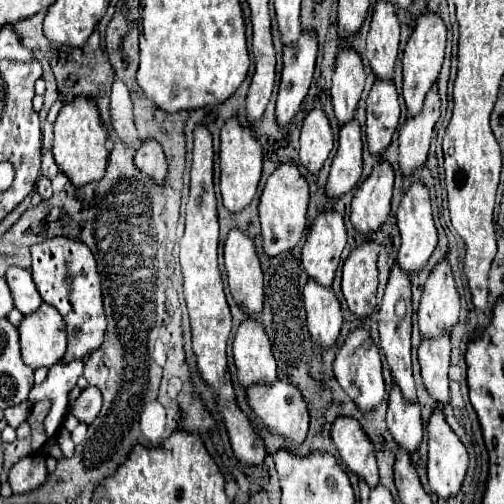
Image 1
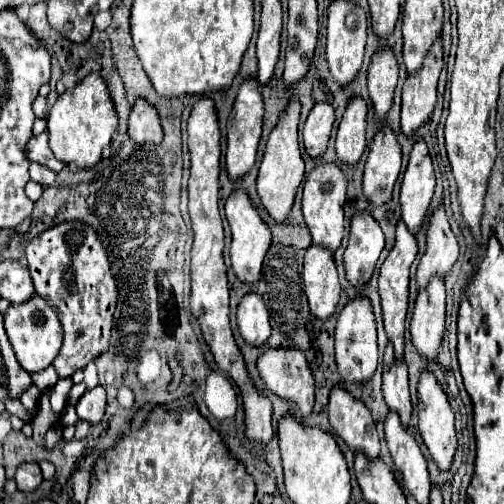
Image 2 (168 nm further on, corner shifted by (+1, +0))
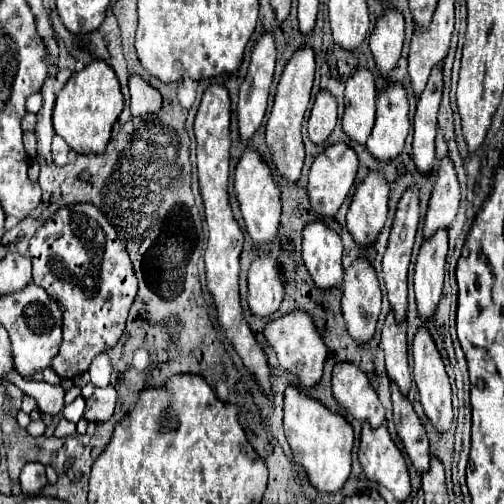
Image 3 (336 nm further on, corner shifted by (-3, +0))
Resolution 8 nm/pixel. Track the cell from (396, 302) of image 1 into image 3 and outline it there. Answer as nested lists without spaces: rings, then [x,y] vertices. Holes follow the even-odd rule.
[[[410,186],[398,202],[394,224],[392,224],[390,238],[388,238],[388,248],[382,258],[382,276],[384,276],[386,288],[388,288],[388,298],[390,298],[390,306],[396,316],[396,322],[402,322],[406,318],[406,294],[408,294],[406,278],[408,278],[408,266],[410,266],[410,254],[412,254],[412,246],[414,246],[416,228],[418,228],[418,186]]]

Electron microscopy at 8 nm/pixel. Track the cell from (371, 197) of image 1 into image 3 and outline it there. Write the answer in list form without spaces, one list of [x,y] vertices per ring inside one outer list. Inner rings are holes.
[[[388,84],[378,92],[376,124],[366,142],[366,148],[378,160],[396,158],[404,150],[408,130],[410,122],[406,88],[402,84]]]

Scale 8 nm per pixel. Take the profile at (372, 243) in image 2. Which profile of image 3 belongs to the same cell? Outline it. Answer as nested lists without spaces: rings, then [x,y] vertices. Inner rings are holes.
[[[370,172],[358,184],[348,208],[348,232],[360,248],[376,242],[378,232],[386,222],[390,186],[382,172]]]

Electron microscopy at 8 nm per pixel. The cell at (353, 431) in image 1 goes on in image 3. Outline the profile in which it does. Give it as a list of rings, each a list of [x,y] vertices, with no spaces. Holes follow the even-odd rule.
[[[340,362],[334,366],[332,392],[350,416],[370,422],[372,428],[384,422],[384,406],[378,400],[376,390],[372,390],[368,376],[354,362]]]

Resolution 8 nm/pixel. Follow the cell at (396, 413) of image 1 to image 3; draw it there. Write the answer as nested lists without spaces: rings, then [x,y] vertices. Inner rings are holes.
[[[388,312],[382,328],[382,348],[386,354],[386,370],[402,394],[410,390],[410,368],[408,368],[408,344],[406,344],[406,322],[398,324],[394,314]]]

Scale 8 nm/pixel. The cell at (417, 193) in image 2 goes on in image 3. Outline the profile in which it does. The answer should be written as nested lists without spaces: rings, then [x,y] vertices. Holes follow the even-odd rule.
[[[434,66],[424,92],[418,96],[414,116],[414,162],[418,166],[418,172],[422,174],[428,174],[434,166],[436,114],[442,100],[442,90],[442,66]]]

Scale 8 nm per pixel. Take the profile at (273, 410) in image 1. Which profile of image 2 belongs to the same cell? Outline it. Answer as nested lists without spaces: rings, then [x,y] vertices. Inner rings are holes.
[[[278,348],[278,350],[264,350],[264,354],[258,358],[256,362],[258,372],[262,382],[266,384],[266,388],[276,394],[282,400],[290,400],[296,404],[296,408],[300,410],[300,416],[306,418],[312,412],[314,406],[314,376],[310,372],[310,366],[304,358],[304,354],[300,350],[294,348]]]

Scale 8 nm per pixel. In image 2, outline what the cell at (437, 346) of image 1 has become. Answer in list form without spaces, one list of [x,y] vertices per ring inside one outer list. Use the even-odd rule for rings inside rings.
[[[432,278],[426,290],[418,292],[410,322],[412,344],[430,364],[436,362],[446,330],[446,290],[440,278]]]

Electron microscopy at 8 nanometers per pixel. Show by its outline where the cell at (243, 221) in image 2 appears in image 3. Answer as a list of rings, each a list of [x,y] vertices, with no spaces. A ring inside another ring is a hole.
[[[246,148],[244,154],[238,158],[236,164],[236,180],[234,180],[234,192],[240,202],[240,210],[246,222],[246,230],[250,232],[254,244],[262,242],[272,242],[276,232],[278,232],[278,222],[280,222],[280,186],[274,180],[268,162],[260,156],[258,150]]]

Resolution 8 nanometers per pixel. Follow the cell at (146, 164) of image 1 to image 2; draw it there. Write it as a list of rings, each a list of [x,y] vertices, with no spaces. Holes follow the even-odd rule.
[[[146,100],[134,102],[128,122],[128,134],[130,140],[138,146],[158,146],[162,142],[162,126],[158,122],[158,112]]]

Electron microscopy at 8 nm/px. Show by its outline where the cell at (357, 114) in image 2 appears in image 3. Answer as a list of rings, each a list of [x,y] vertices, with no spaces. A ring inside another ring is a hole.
[[[368,68],[352,72],[352,76],[346,82],[344,104],[346,104],[342,116],[344,132],[352,140],[366,144],[376,118],[376,86],[374,74]]]

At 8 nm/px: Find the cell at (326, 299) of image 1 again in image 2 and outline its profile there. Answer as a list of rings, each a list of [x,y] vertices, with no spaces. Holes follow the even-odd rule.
[[[310,246],[304,256],[304,292],[310,302],[310,312],[318,320],[328,320],[340,300],[340,282],[334,266],[334,256],[330,250],[320,248],[320,246]]]

